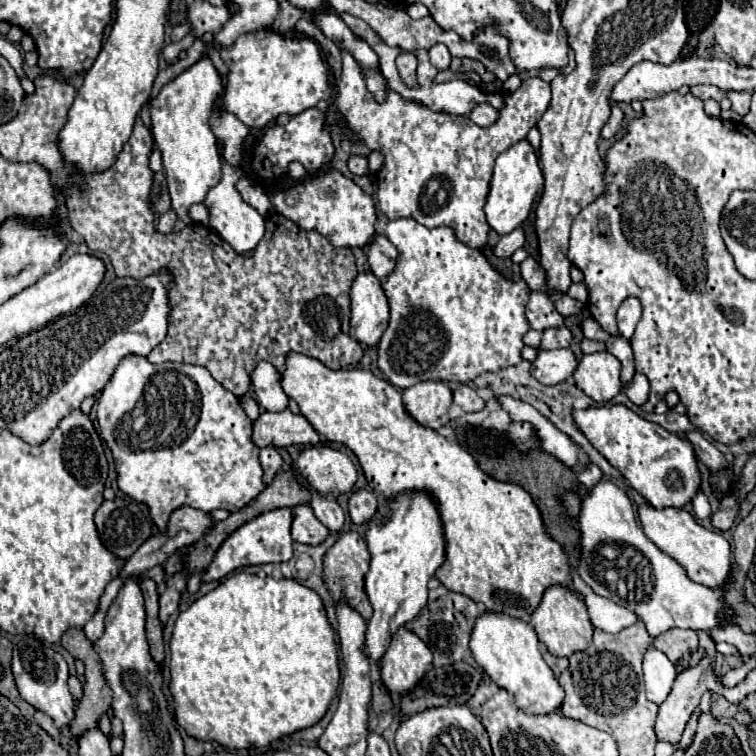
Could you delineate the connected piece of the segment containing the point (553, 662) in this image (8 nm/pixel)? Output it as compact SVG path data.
M542 647L542 655L544 655L544 661L550 665L550 669L554 671L556 677L560 677L560 673L568 667L568 659L560 659L560 657L554 657L546 651L546 647Z

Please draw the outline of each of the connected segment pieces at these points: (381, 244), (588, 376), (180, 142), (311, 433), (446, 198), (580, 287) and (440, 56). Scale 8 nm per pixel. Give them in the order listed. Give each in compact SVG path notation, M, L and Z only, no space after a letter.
M376 233L374 239L368 243L366 247L366 257L368 257L368 265L372 269L372 273L378 279L388 277L388 273L392 273L392 269L396 267L396 257L398 251L396 247L388 241L386 235Z
M608 351L584 355L574 373L576 387L598 403L606 403L622 391L620 361Z
M208 57L200 59L196 65L186 69L180 77L170 81L160 89L156 97L148 99L152 117L152 135L162 151L166 181L172 197L172 209L178 219L192 223L188 217L188 207L202 203L208 189L220 181L220 153L216 137L210 131L210 113L216 99L222 93L222 79Z
M290 409L280 413L264 411L252 423L252 441L258 447L290 447L290 445L316 445L320 443L314 427Z
M342 49L342 77L338 85L338 95L336 95L336 109L344 113L348 127L372 149L372 151L382 151L384 153L384 165L376 175L376 201L380 211L392 221L400 217L412 217L420 225L432 229L438 225L446 225L454 231L456 239L462 241L468 247L482 249L488 241L490 225L486 221L484 213L484 203L490 191L490 179L492 179L492 165L494 159L524 139L528 131L536 125L538 115L548 109L550 101L550 85L542 81L540 77L524 79L518 91L510 93L506 97L506 107L500 109L500 117L494 125L490 127L478 127L472 123L468 117L460 115L450 115L450 113L436 113L430 111L426 105L414 103L414 101L402 101L402 97L394 91L388 91L388 101L384 105L372 101L368 97L368 89L364 89L364 77L360 77L360 65L348 57Z
M584 281L572 283L570 289L568 289L568 295L574 297L574 299L578 299L578 301L582 301L582 303L586 303L588 301L588 287L586 287L586 283Z
M434 45L430 49L430 61L440 71L448 69L448 65L450 65L450 51L448 51L448 47L446 45Z

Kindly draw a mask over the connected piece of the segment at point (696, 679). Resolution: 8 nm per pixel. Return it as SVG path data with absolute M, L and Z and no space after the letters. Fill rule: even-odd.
M702 657L694 667L686 667L676 675L674 687L668 699L660 705L656 719L656 733L660 741L676 743L680 733L700 703L706 691L718 687L718 677L714 675L714 665L710 657Z

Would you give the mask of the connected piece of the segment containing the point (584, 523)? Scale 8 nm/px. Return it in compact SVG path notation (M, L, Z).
M600 481L594 489L588 489L582 501L580 511L580 533L582 533L582 557L578 565L578 575L602 597L612 599L614 603L634 611L646 625L650 635L660 635L672 627L680 629L694 629L694 631L708 631L716 627L716 621L720 621L720 591L712 591L706 585L694 583L684 567L660 551L642 531L642 527L636 523L634 509L626 493L616 487L612 481Z

